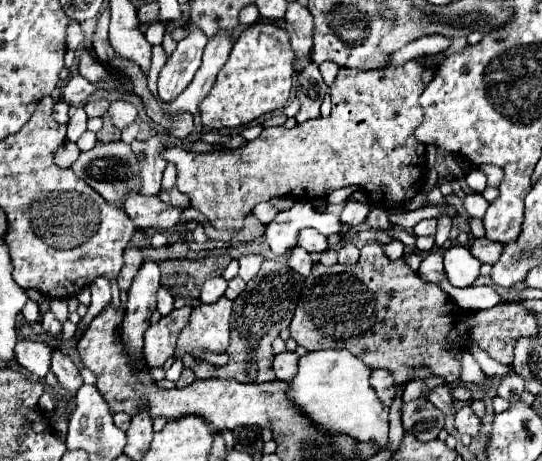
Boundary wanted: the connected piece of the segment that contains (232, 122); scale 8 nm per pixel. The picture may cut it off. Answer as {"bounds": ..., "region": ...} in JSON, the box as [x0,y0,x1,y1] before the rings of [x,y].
{"bounds":[199,22,293,128],"region":[[[255,22],[245,28],[233,44],[231,56],[221,68],[211,92],[199,102],[201,122],[207,128],[237,128],[257,120],[263,114],[279,110],[289,100],[293,50],[283,28],[269,22]]]}

